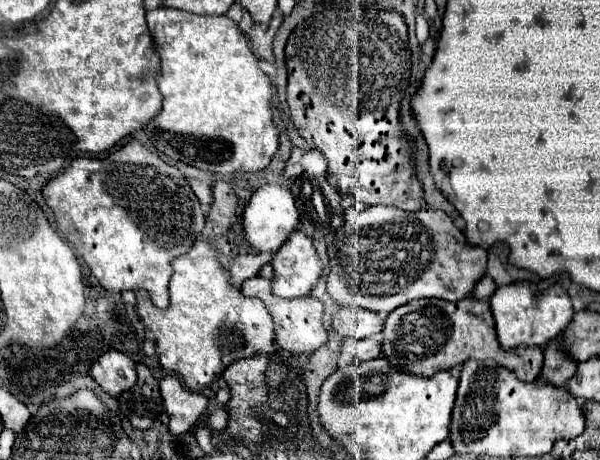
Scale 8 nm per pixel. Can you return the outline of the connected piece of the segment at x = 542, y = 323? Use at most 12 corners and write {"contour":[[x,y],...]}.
{"contour":[[559,282],[497,288],[491,310],[503,348],[543,348],[575,310]]}

